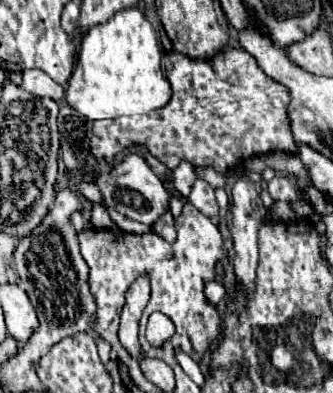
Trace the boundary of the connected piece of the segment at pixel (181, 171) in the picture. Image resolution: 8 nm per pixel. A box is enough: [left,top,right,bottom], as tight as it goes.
[172,161,196,197]

